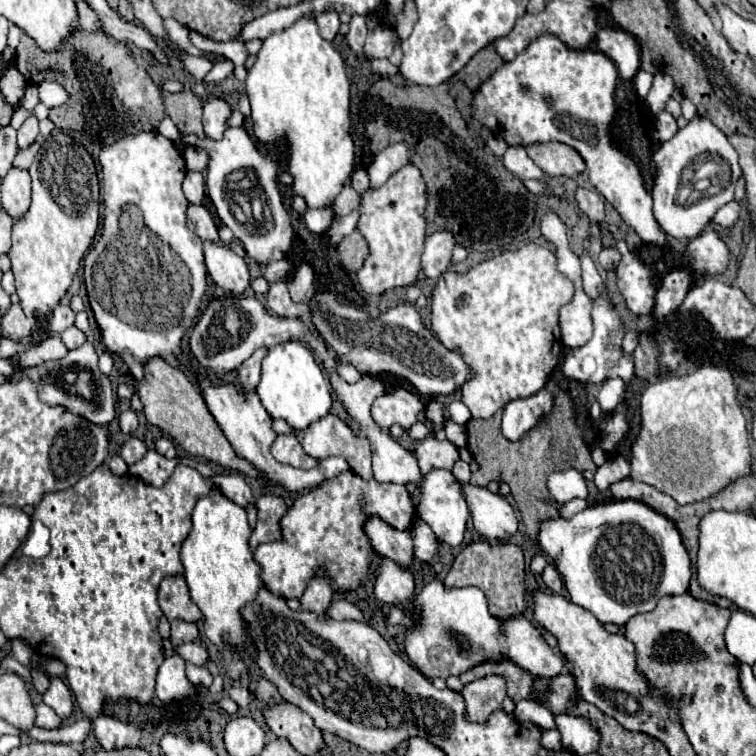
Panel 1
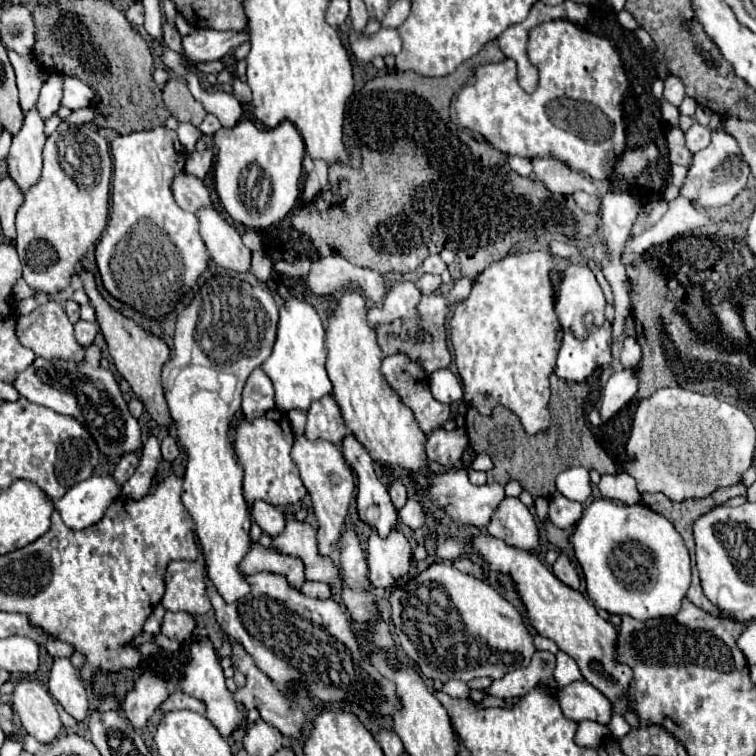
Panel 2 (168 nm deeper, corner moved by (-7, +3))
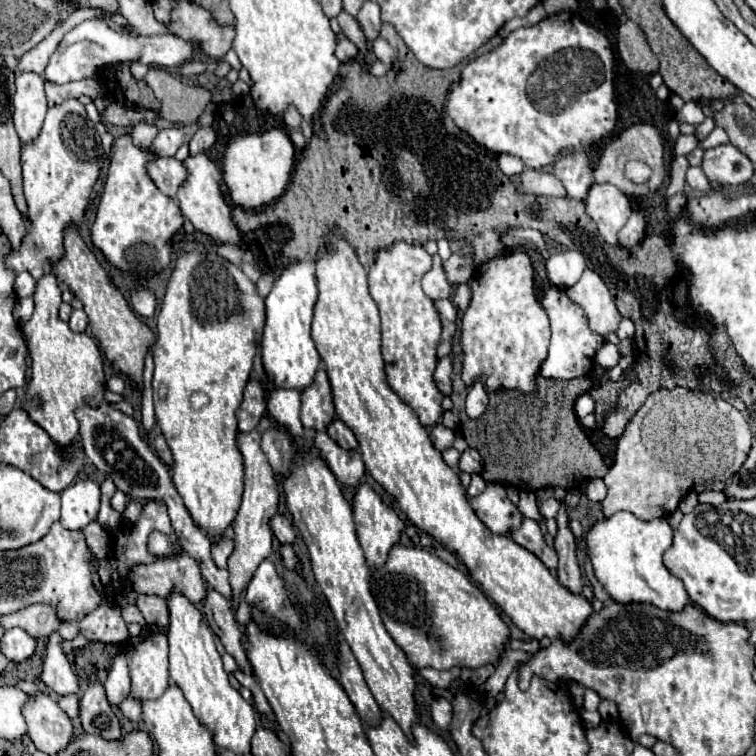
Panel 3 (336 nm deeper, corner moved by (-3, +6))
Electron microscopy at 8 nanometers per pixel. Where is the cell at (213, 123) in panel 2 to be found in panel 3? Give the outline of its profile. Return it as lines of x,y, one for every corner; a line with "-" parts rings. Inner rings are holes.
195,121
195,123
179,127
179,129
161,129
159,135
155,137
153,145
151,145
151,151
157,153
157,155
161,155
161,157
163,155
171,157
173,155
173,147
177,149
179,145
187,143
193,137
193,133
195,133
197,127
199,127
199,123

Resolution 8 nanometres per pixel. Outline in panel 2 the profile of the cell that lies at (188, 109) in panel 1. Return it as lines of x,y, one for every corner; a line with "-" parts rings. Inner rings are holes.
177,78
167,80
161,92
163,92
163,102
167,110
175,120
191,122
193,126
199,126
201,120
207,116
203,104
191,96
183,80
177,80

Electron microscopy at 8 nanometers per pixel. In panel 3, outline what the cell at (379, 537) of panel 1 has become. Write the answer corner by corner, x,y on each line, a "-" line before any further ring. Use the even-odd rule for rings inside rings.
335,419
335,421
327,427
327,433
329,433
329,437
335,439
343,449
353,451
353,449
359,447
359,445
357,445
357,439
355,439
355,435
353,435
353,431
351,431
343,421
339,421
339,419

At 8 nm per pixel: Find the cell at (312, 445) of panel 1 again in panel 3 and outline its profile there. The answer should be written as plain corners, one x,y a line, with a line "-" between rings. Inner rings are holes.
319,369
311,387
301,395
301,423
309,431
325,431
335,419
331,385
325,369

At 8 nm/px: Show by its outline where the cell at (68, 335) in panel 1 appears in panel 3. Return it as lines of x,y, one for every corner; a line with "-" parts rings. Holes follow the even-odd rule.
83,309
73,311
73,315
71,315
71,319
69,319
69,327
71,327
73,331
83,333
83,331
85,331
85,327
87,327
87,323
89,323
89,319
87,319
87,315
85,315
85,311
83,311

